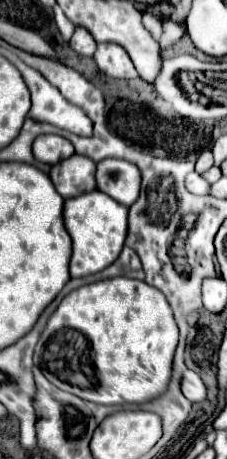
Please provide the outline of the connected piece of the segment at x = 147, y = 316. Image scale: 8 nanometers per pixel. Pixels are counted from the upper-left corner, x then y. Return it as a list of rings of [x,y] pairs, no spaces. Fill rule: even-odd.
[[[112,277],[70,291],[50,315],[38,345],[34,365],[58,389],[100,405],[146,403],[166,391],[178,327],[162,291],[152,285]]]

